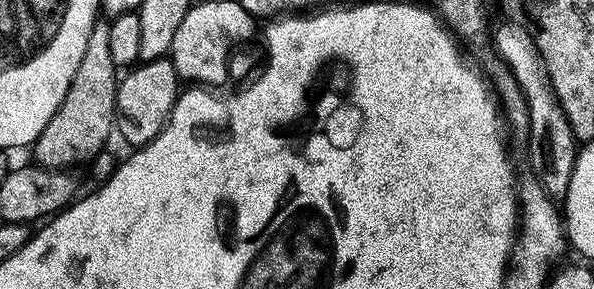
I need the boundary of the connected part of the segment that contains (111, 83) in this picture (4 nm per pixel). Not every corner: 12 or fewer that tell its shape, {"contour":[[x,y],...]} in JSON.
{"contour":[[94,25],[79,71],[31,146],[69,171],[114,136],[119,67]]}

